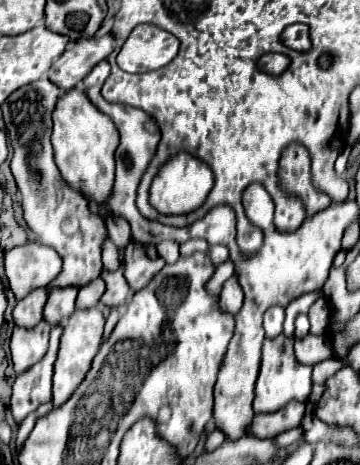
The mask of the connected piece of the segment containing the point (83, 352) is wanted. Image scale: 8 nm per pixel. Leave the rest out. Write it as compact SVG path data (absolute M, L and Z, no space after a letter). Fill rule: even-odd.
M96 307L84 309L84 311L78 309L68 317L64 331L62 331L58 359L54 365L54 389L52 389L54 407L60 407L86 377L90 363L92 363L92 359L98 353L98 347L102 343L102 331L104 331L104 317L102 317L102 311Z

